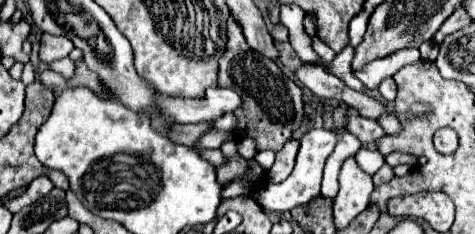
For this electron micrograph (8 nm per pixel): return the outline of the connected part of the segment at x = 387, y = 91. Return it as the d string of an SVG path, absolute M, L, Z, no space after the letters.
M392 77L384 79L380 86L379 92L387 102L393 102L397 95L397 86Z

